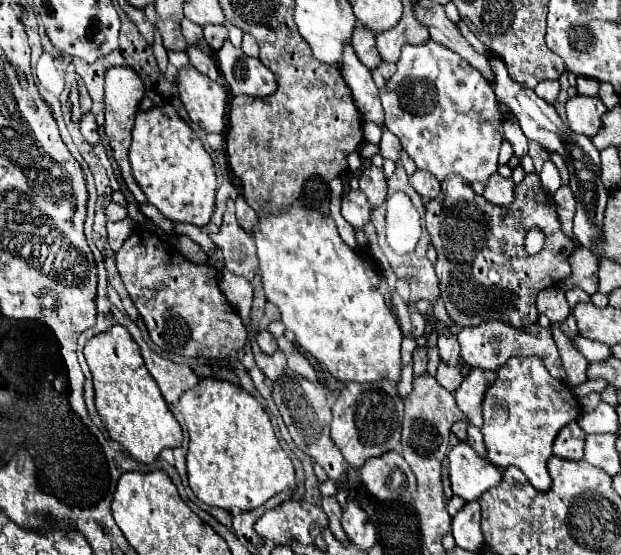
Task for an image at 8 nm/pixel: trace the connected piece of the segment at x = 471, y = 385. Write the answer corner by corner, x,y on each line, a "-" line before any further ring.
471,368
467,378
461,382
461,386
455,392
457,406
467,416
469,424
473,424
477,428
481,428
481,424
483,424
481,402
483,402
483,394
487,392
487,386
491,386
491,382
495,382
495,372

